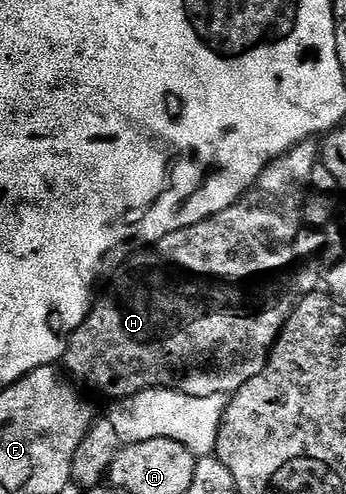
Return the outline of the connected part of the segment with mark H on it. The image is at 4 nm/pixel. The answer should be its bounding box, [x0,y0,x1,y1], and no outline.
[62,141,321,400]

